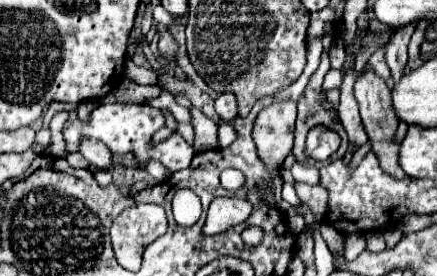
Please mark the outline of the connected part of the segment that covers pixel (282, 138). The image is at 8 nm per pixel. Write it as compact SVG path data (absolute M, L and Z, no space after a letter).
M277 103L263 109L253 127L253 139L259 149L259 157L269 169L281 167L283 159L293 147L295 131L295 103Z

